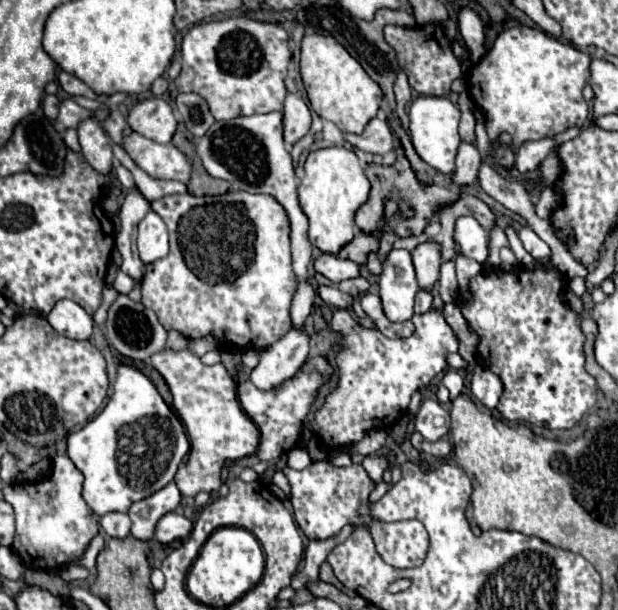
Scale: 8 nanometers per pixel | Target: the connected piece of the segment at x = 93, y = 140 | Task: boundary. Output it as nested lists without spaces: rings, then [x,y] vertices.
[[[88,118],[84,122],[80,122],[78,126],[78,140],[82,146],[82,154],[86,158],[86,162],[104,176],[112,174],[112,144],[108,142],[110,138],[106,136],[106,132],[102,130],[102,126]]]

